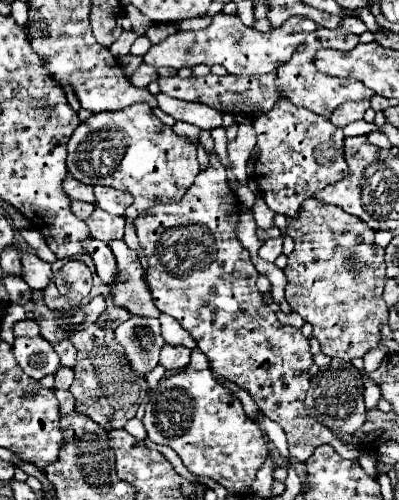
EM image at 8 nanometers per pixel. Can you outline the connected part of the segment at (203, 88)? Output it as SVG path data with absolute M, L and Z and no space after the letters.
M318 27L316 31L312 31L306 41L294 51L292 59L288 63L284 63L282 67L278 67L278 71L266 73L266 75L254 75L254 77L238 77L238 75L204 75L204 77L188 77L188 79L180 79L176 77L160 77L160 91L176 97L176 99L184 99L184 101L198 101L204 103L216 111L222 113L230 113L230 115L242 115L248 119L254 119L266 111L272 109L272 105L278 101L280 95L286 95L296 107L304 107L308 111L314 111L326 119L330 119L332 111L346 103L346 101L360 101L360 99L372 99L374 91L370 91L368 87L364 87L360 81L344 81L344 79L336 79L330 75L320 73L314 67L314 55L324 49L340 49L340 51L350 51L352 47L356 47L360 41L358 35L352 33L340 33L340 31L332 31L332 29L324 29Z

